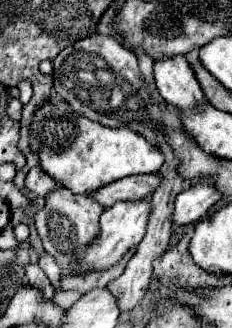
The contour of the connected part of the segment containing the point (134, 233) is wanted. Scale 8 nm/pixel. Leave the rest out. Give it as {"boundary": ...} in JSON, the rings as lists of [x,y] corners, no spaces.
{"boundary":[[[120,201],[120,203],[104,209],[104,213],[100,217],[100,231],[96,235],[96,241],[92,241],[92,245],[86,249],[82,259],[72,263],[76,273],[106,271],[112,265],[116,265],[126,255],[128,249],[136,247],[142,241],[146,223],[148,223],[148,215],[150,215],[150,201]]]}

